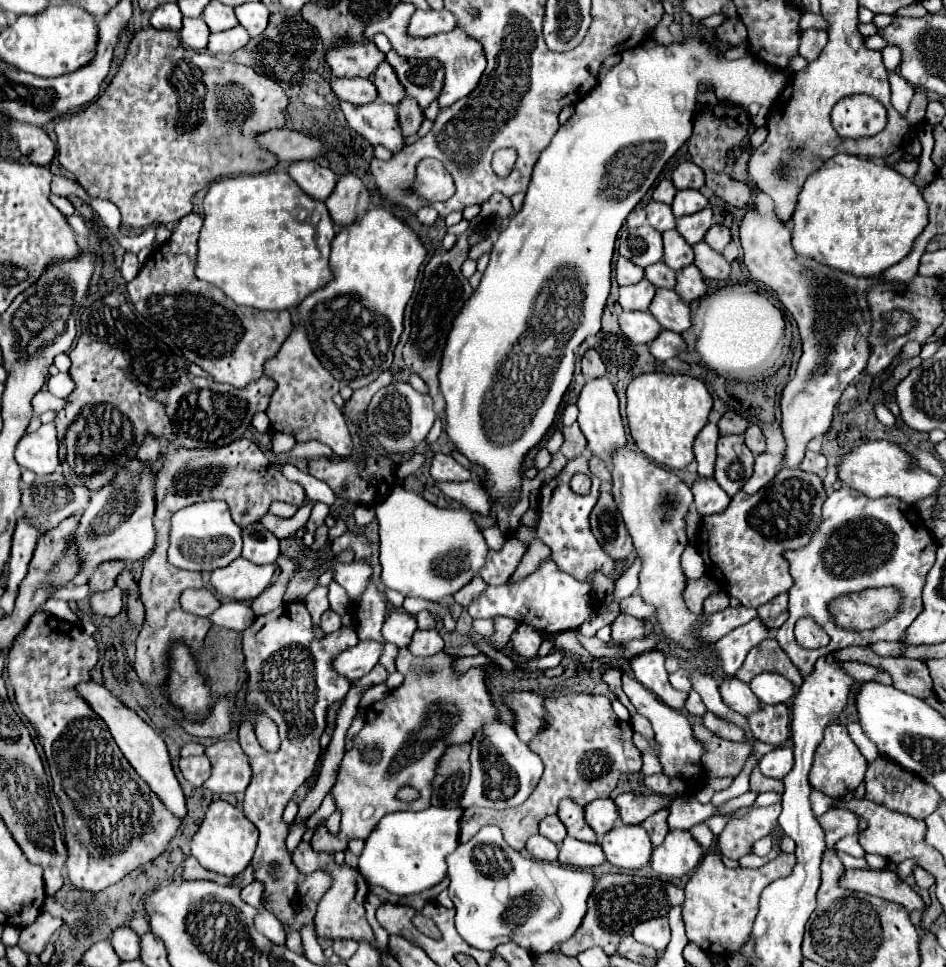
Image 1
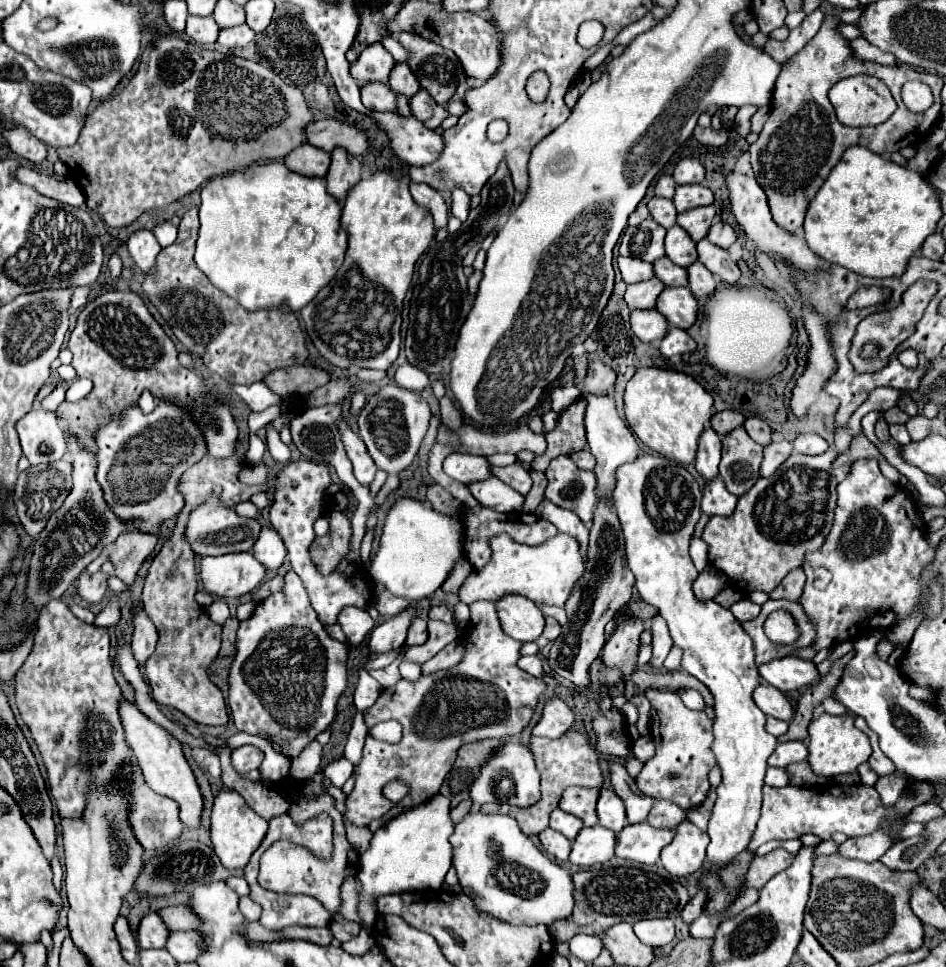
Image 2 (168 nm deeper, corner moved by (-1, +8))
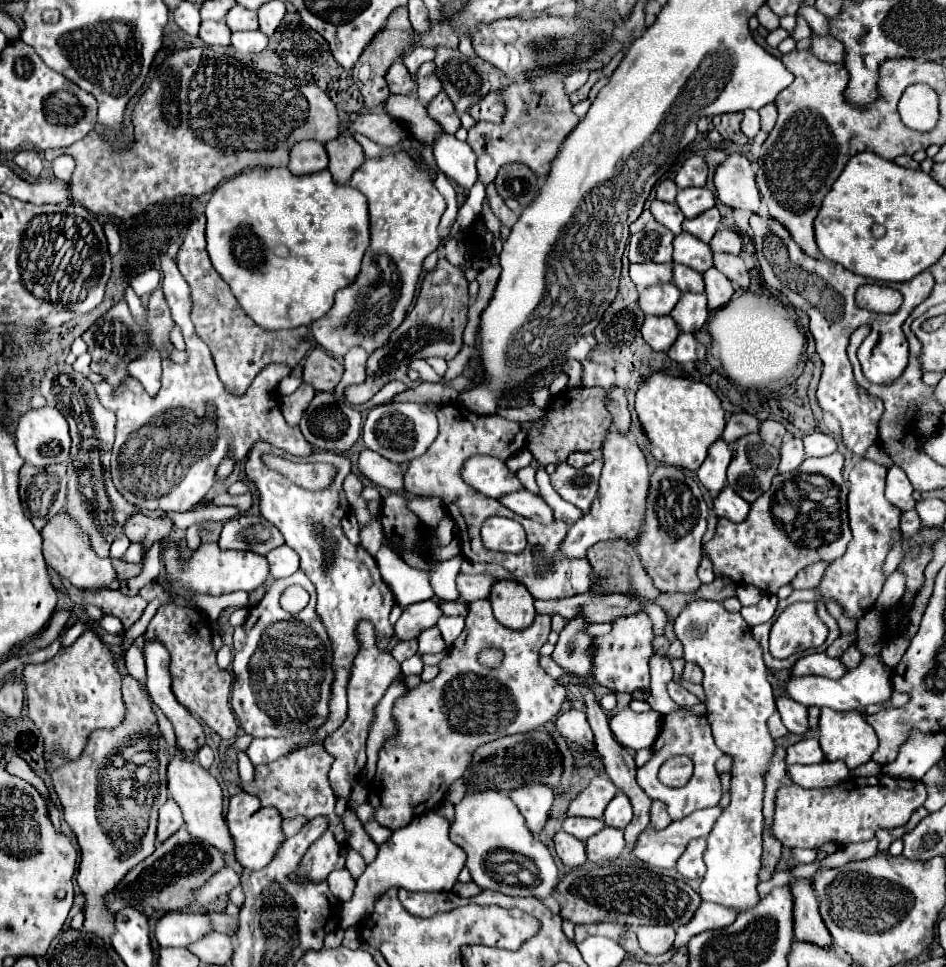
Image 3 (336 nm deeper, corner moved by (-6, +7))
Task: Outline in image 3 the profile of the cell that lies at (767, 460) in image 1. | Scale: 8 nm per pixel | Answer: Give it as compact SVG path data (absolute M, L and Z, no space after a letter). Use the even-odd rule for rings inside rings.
M794 437L794 439L788 439L782 449L780 449L780 473L790 473L790 471L796 471L802 461L806 459L806 453L804 453L804 445L802 445L802 439Z

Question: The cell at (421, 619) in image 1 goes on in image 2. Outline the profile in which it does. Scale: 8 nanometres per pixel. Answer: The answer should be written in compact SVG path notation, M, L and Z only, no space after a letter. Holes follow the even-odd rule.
M439 604L439 606L431 606L429 618L431 620L441 620L441 622L453 622L453 612L451 612L449 606Z

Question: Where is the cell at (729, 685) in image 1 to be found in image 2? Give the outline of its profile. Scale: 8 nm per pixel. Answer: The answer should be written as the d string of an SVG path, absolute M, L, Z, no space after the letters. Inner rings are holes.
M769 684L757 686L757 690L753 690L753 700L761 708L761 712L767 716L783 718L783 720L791 720L793 716L793 708L787 696Z

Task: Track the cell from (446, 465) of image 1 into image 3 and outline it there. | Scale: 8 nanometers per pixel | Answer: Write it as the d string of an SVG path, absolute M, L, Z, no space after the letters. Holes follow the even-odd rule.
M488 455L470 457L462 467L462 477L476 491L494 499L522 489L522 483L516 473L510 471L504 461Z

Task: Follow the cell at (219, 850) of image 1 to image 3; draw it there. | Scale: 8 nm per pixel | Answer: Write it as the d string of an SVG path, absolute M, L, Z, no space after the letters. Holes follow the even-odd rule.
M238 793L234 797L230 797L230 805L228 805L228 829L234 835L234 843L236 843L236 861L244 867L244 869L260 869L266 867L274 855L278 853L278 847L282 845L282 841L286 839L282 833L282 815L278 809L274 807L262 807L258 797L248 795L248 793Z

